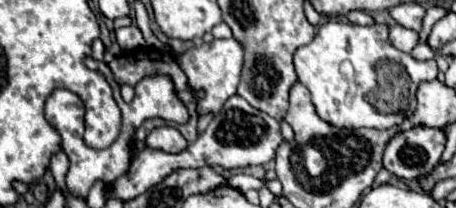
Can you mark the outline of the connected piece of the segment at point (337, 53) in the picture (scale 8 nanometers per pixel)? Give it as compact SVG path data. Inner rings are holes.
M329 20L317 28L317 34L309 44L301 46L295 52L293 62L295 62L295 72L299 76L299 82L309 88L313 104L317 108L317 114L323 120L331 122L333 126L347 126L347 128L363 128L365 126L365 128L383 130L383 128L391 128L391 126L401 124L401 120L405 120L405 116L409 116L411 112L415 111L417 106L415 88L423 80L437 78L439 72L437 63L434 59L416 60L411 54L405 54L405 52L393 48L387 38L387 30L389 28L385 24L359 26L359 24L345 24L345 22ZM383 62L393 62L393 64L389 68L375 70Z

